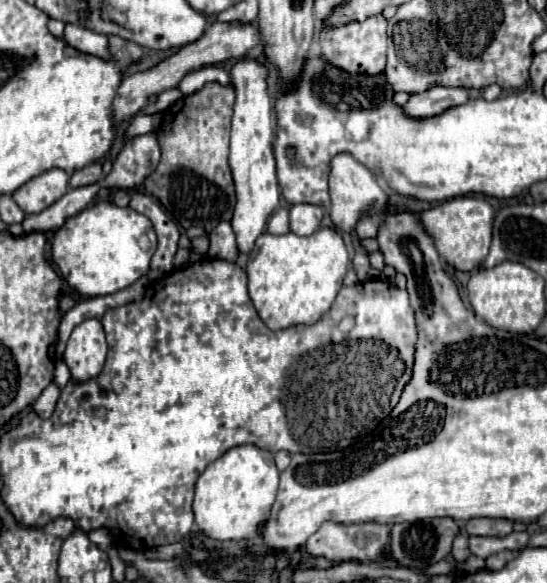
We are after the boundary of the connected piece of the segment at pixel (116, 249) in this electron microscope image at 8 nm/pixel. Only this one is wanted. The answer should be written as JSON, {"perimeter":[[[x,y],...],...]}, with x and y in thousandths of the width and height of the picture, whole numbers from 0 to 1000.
{"perimeter":[[[192,345],[152,358],[137,372],[126,372],[119,386],[97,407],[97,448],[108,458],[122,489],[148,509],[199,506],[199,503],[210,503],[243,489],[254,475],[269,472],[272,448],[283,427],[287,427],[287,407],[283,407],[276,379],[265,369],[243,362],[239,355],[225,358]]]}

